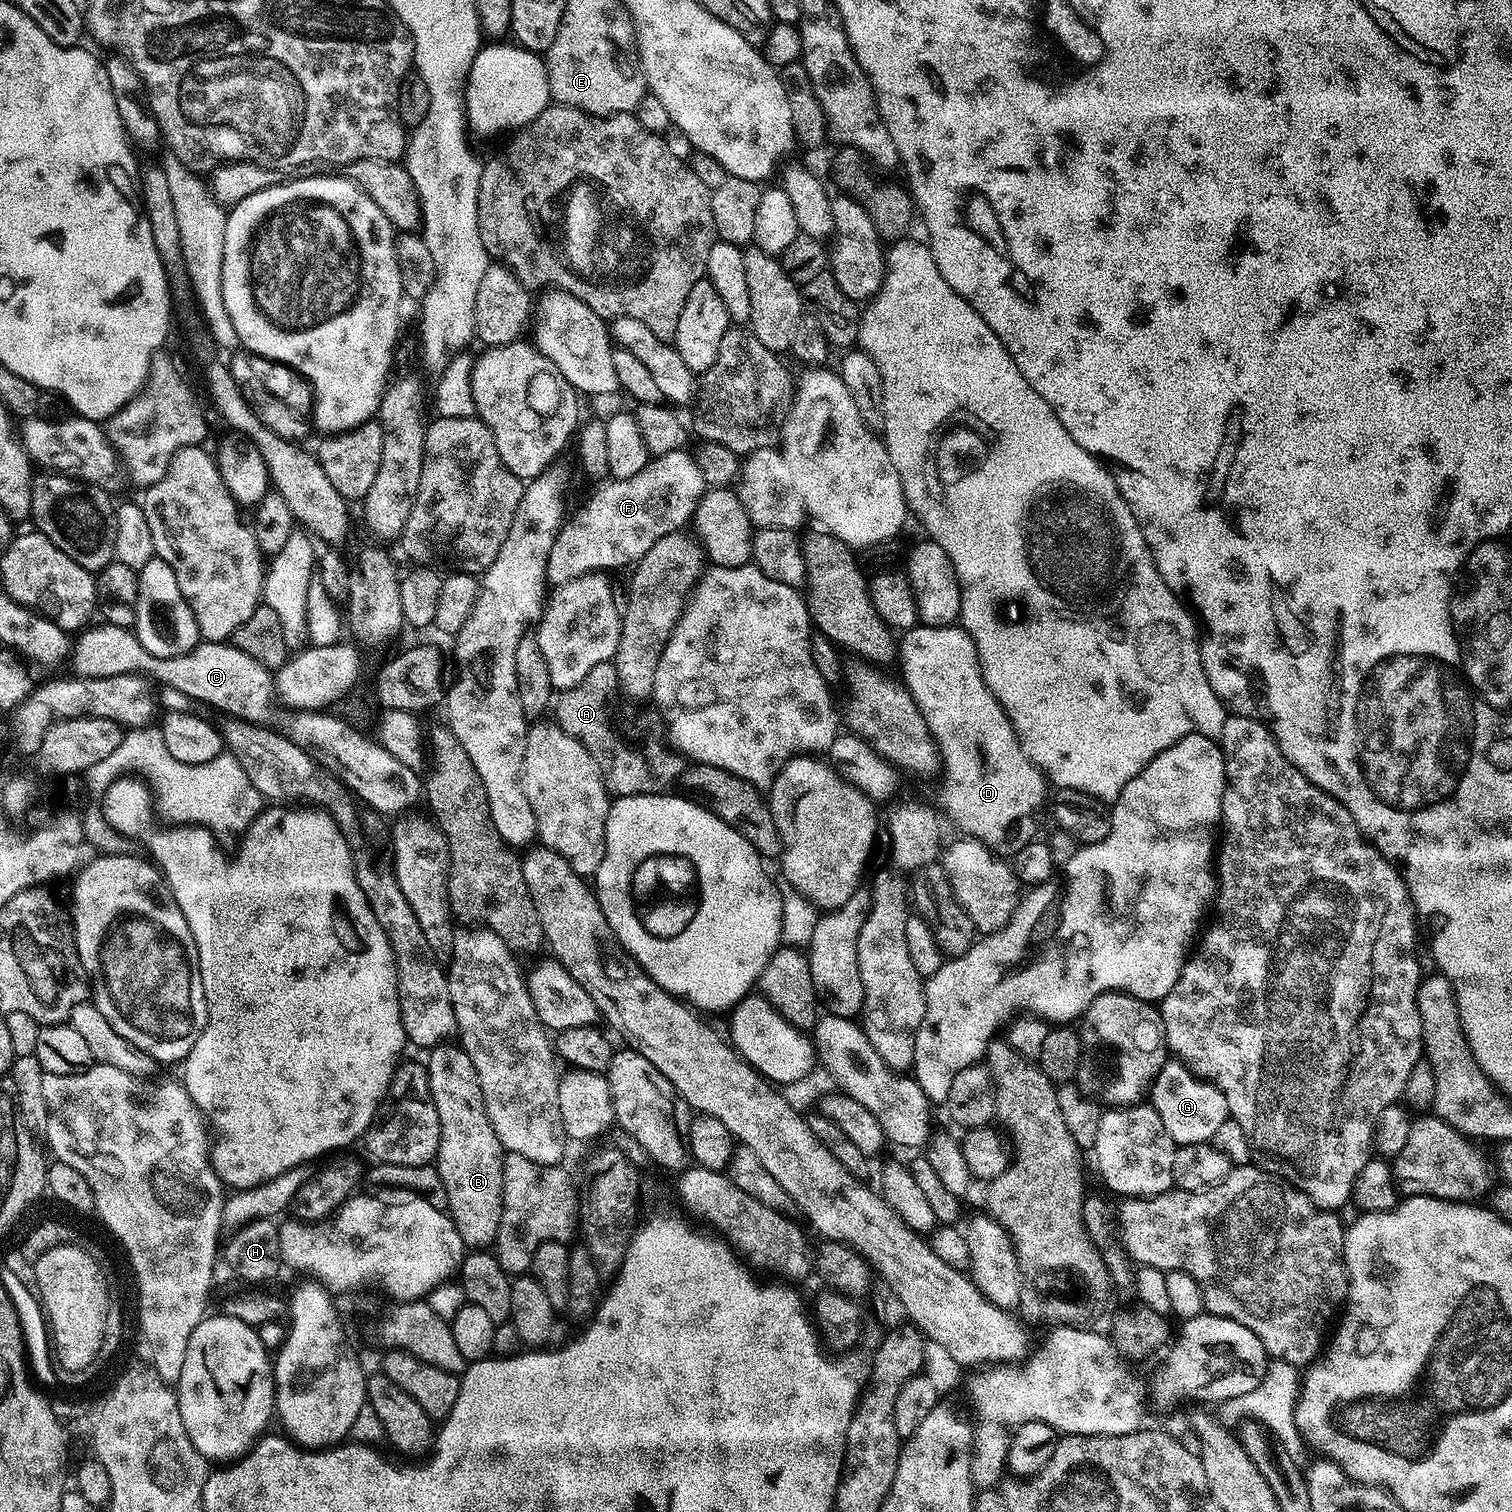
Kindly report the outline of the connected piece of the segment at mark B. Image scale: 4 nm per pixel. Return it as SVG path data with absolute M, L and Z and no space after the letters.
M456 1042L435 1045L427 1053L426 1067L430 1094L440 1119L440 1141L434 1166L448 1195L446 1209L465 1249L484 1250L495 1245L502 1218L502 1166L505 1151L490 1126L474 1062Z

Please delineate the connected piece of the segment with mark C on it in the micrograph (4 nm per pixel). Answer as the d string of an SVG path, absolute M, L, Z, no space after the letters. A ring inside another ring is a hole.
M107 622L101 623L101 628L88 626L75 637L70 648L70 660L72 658L73 673L76 676L89 676L90 678L110 678L111 676L143 676L157 685L173 687L186 694L193 702L201 700L212 708L224 712L228 716L236 716L239 720L249 720L252 724L264 724L267 716L272 712L272 700L274 704L274 676L269 669L263 668L250 654L242 654L236 645L231 642L201 642L194 650L186 654L178 654L170 658L158 658L142 646L142 642L136 637L132 628L114 626Z

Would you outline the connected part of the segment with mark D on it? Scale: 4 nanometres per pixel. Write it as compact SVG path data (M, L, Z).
M917 626L907 629L901 636L904 637L898 640L899 675L902 683L910 690L918 710L922 710L922 718L926 718L926 726L932 731L936 747L940 750L942 775L939 777L939 811L945 817L948 815L964 831L961 833L965 837L984 844L997 857L1015 856L1018 850L1022 850L1022 846L1029 844L1037 835L1036 820L1032 815L1039 810L1044 800L1044 773L1033 766L1030 758L1026 758L1006 710L1002 710L998 698L990 694L982 678L978 650L963 627Z

